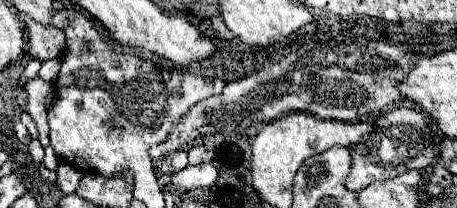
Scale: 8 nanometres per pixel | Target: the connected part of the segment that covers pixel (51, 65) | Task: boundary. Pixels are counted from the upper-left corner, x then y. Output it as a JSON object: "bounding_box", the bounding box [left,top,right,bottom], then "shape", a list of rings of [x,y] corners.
{"bounding_box":[40,57,60,81],"shape":[[[54,57],[54,59],[48,59],[48,61],[44,61],[42,63],[42,69],[40,69],[40,77],[42,79],[48,79],[48,81],[52,81],[52,79],[56,79],[58,77],[58,71],[60,71],[60,59],[58,57]]]}

